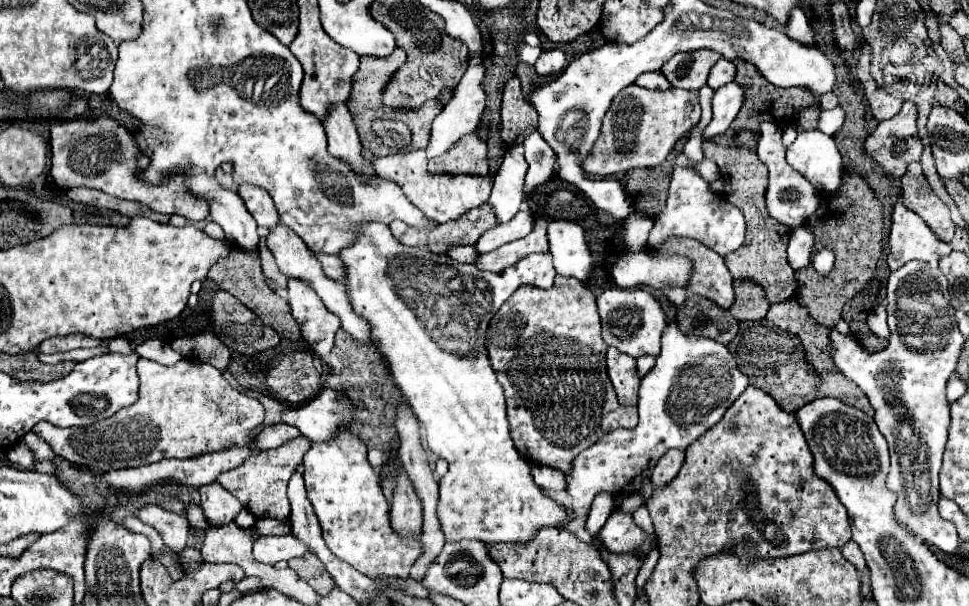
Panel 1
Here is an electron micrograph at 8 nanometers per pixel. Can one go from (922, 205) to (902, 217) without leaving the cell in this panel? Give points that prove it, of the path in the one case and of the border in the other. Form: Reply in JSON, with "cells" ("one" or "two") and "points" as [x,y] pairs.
{"cells":"two","points":[[900,198],[903,199],[906,208],[918,214],[933,229],[934,234],[940,240],[948,242]]}

